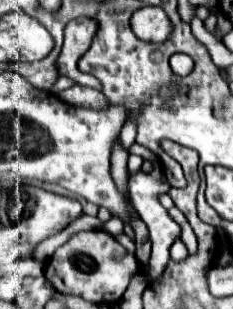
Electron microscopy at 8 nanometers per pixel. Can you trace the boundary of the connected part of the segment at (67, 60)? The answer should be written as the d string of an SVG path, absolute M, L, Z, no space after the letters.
M75 18L65 26L65 42L59 54L59 72L63 76L73 78L77 84L83 86L91 86L95 90L101 90L101 82L85 72L77 70L77 62L81 58L81 54L91 46L93 36L97 34L97 22L93 18Z

